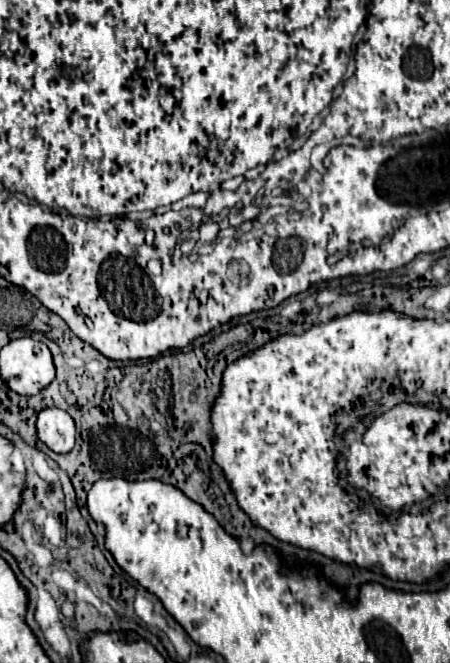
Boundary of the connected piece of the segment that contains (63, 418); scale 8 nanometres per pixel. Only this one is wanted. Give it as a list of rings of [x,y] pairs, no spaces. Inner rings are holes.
[[[43,408],[37,416],[37,434],[53,452],[67,454],[75,446],[75,422],[61,408]]]

